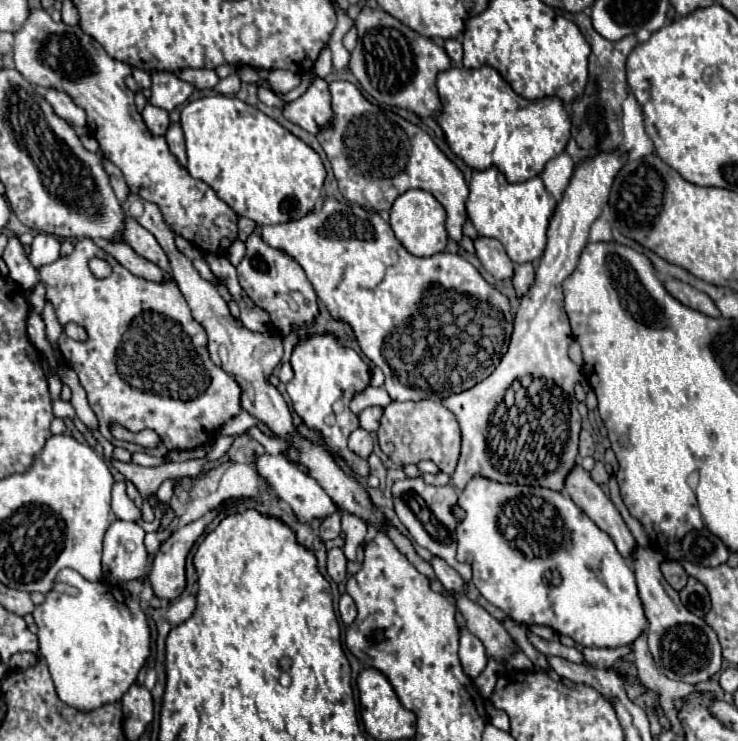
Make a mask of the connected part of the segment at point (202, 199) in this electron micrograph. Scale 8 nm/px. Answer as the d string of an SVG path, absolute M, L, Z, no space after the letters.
M34 9L24 23L24 27L14 35L14 63L16 69L34 85L40 85L44 89L58 89L72 97L72 101L86 111L88 129L100 143L100 151L104 157L108 157L116 167L120 167L130 193L140 195L142 199L156 203L164 215L164 221L172 227L172 231L186 241L194 243L202 253L220 253L224 255L228 247L236 241L238 235L238 215L214 193L210 185L206 185L200 179L190 177L186 167L178 163L178 159L170 153L164 137L154 137L140 113L134 105L134 93L124 85L126 79L126 63L114 61L98 41L94 41L90 35L82 33L80 25L66 25L66 23L54 23L52 17L44 9Z

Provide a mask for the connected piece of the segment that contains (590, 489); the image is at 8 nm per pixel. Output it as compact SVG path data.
M580 463L574 465L574 469L566 475L564 493L572 497L572 501L602 529L610 535L618 551L628 557L628 553L634 551L636 541L632 533L628 531L626 523L622 521L620 513L612 505L612 501L606 497L602 487L590 477L588 471L582 469Z

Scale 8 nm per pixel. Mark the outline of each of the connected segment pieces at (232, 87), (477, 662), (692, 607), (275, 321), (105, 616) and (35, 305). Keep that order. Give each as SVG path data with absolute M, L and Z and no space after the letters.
M236 73L228 75L226 79L220 79L218 85L214 87L214 91L222 93L222 95L234 95L238 89L240 89L240 77Z
M462 629L462 633L460 633L458 657L460 657L464 673L468 677L472 677L472 679L476 679L482 673L482 669L486 667L486 663L488 663L482 641L478 637L474 637L468 629Z
M688 577L688 583L686 587L680 591L680 599L684 603L684 607L698 615L698 617L704 617L708 611L710 611L710 597L708 597L708 591L706 587L694 579L694 577Z
M254 231L246 241L246 257L236 267L238 279L246 295L262 309L268 311L272 325L276 327L274 333L280 337L290 333L292 323L310 323L318 315L318 297L314 293L314 287L310 285L304 269L290 257L288 253L282 253L280 249L274 249L262 241L262 235Z
M62 569L56 577L60 583L72 585L78 593L56 593L50 591L46 595L46 601L42 605L36 605L34 609L34 621L38 625L38 641L44 661L48 663L54 687L58 697L74 707L82 709L82 713L88 713L90 709L98 709L106 703L118 703L126 689L136 681L138 671L142 669L146 657L150 655L150 627L146 621L144 611L140 609L138 601L132 601L124 597L118 589L108 585L106 581L86 581L82 575L78 575L72 569Z
M42 281L36 285L34 293L30 295L31 312L42 314L46 301L46 285L42 285Z

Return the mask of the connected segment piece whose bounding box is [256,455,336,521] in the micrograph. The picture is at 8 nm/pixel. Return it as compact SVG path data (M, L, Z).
M260 455L256 459L256 467L258 467L258 475L262 475L270 483L272 491L282 501L286 501L298 517L314 521L314 519L326 519L326 517L330 517L336 511L336 505L328 497L328 493L310 475L302 473L296 465L292 465L284 455L276 455L276 457L272 457L272 455Z

